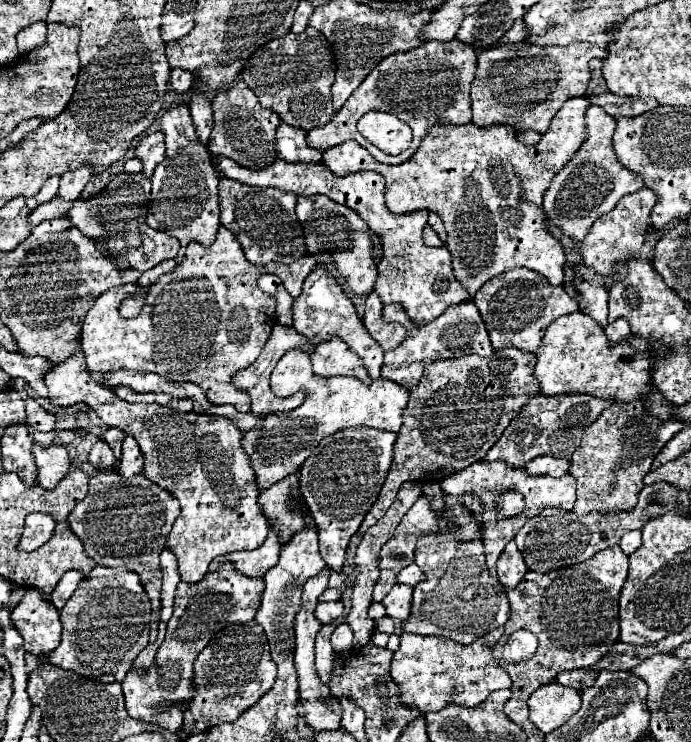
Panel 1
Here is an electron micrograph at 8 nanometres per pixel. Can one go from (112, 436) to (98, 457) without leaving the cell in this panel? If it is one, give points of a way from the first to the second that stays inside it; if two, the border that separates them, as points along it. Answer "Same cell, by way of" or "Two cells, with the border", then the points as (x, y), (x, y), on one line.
Two cells, with the border (100, 439), (102, 439), (102, 441), (107, 442), (107, 444), (109, 444), (110, 446), (110, 449), (113, 449), (117, 464)

